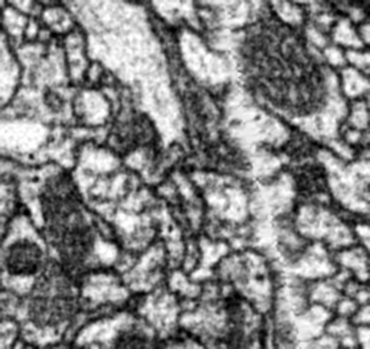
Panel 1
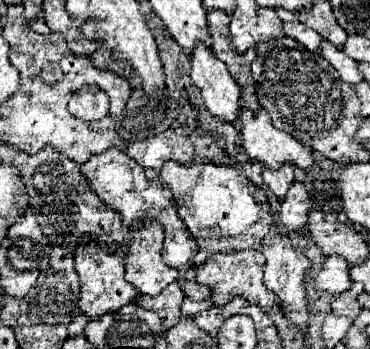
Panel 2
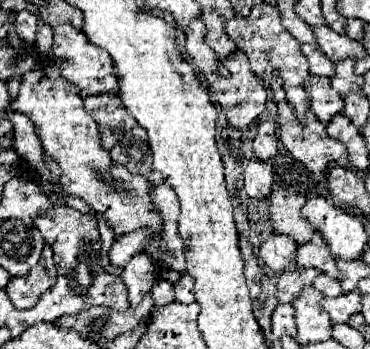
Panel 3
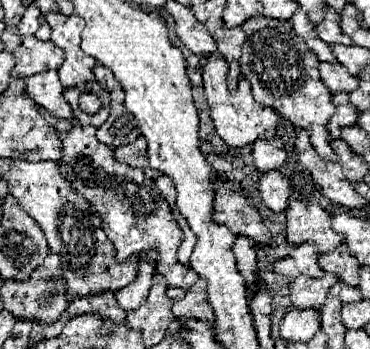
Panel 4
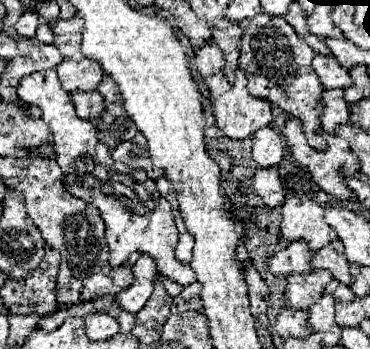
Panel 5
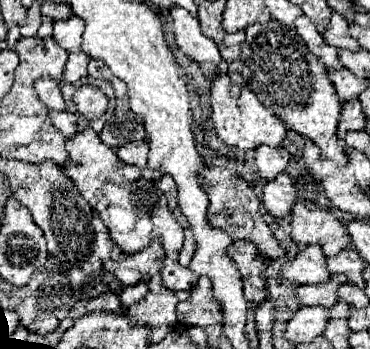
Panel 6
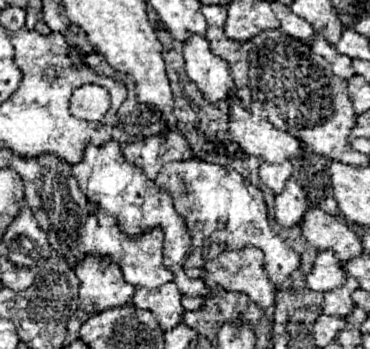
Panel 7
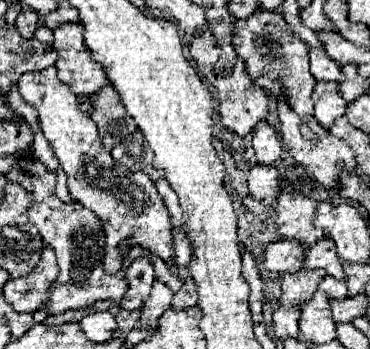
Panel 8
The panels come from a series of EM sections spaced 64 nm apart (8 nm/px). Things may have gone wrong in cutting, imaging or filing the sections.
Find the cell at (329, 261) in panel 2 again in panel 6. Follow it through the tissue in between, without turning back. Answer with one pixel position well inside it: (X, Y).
(309, 266)

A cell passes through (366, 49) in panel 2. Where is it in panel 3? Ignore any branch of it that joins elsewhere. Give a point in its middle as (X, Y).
(308, 8)

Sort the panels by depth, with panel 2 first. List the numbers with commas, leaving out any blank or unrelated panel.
2, 7, 1, 6, 4, 5, 8, 3

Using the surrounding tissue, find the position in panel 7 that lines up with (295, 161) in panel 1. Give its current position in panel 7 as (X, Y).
(296, 167)

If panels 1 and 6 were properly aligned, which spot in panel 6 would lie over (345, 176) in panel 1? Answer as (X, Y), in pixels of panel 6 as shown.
(346, 182)

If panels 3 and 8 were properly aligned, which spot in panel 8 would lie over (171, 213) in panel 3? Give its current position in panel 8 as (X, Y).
(171, 213)

